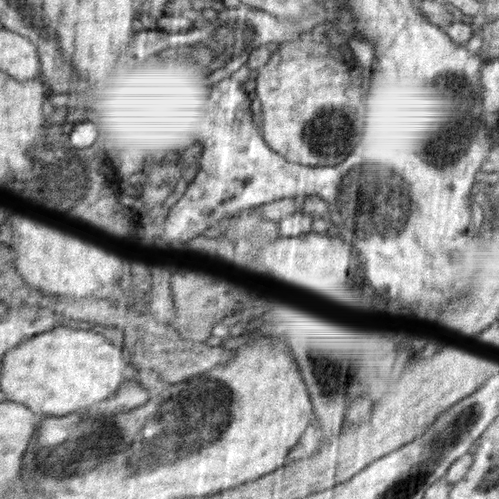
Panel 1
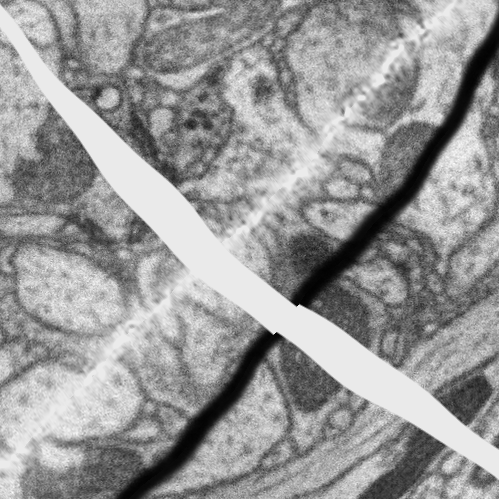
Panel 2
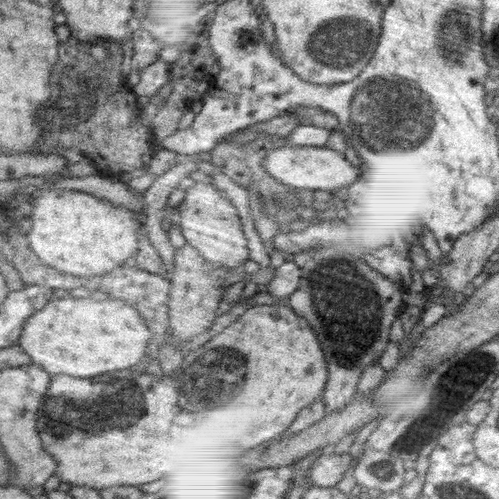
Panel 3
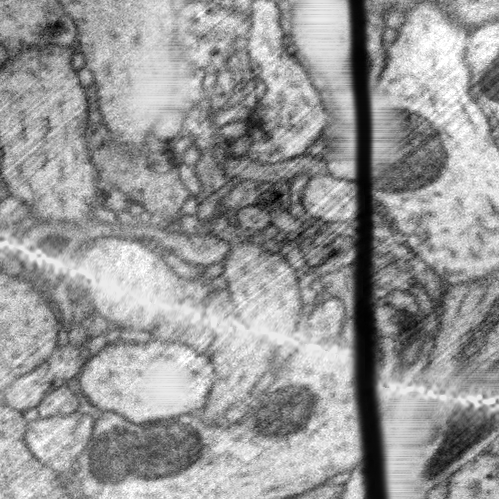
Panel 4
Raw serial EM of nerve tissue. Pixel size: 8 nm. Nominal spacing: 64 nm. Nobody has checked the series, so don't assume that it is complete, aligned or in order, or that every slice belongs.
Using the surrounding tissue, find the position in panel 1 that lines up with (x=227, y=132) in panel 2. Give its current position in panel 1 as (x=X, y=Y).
(x=197, y=169)

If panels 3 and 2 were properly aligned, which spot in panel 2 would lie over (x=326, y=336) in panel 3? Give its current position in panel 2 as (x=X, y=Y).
(x=292, y=382)

